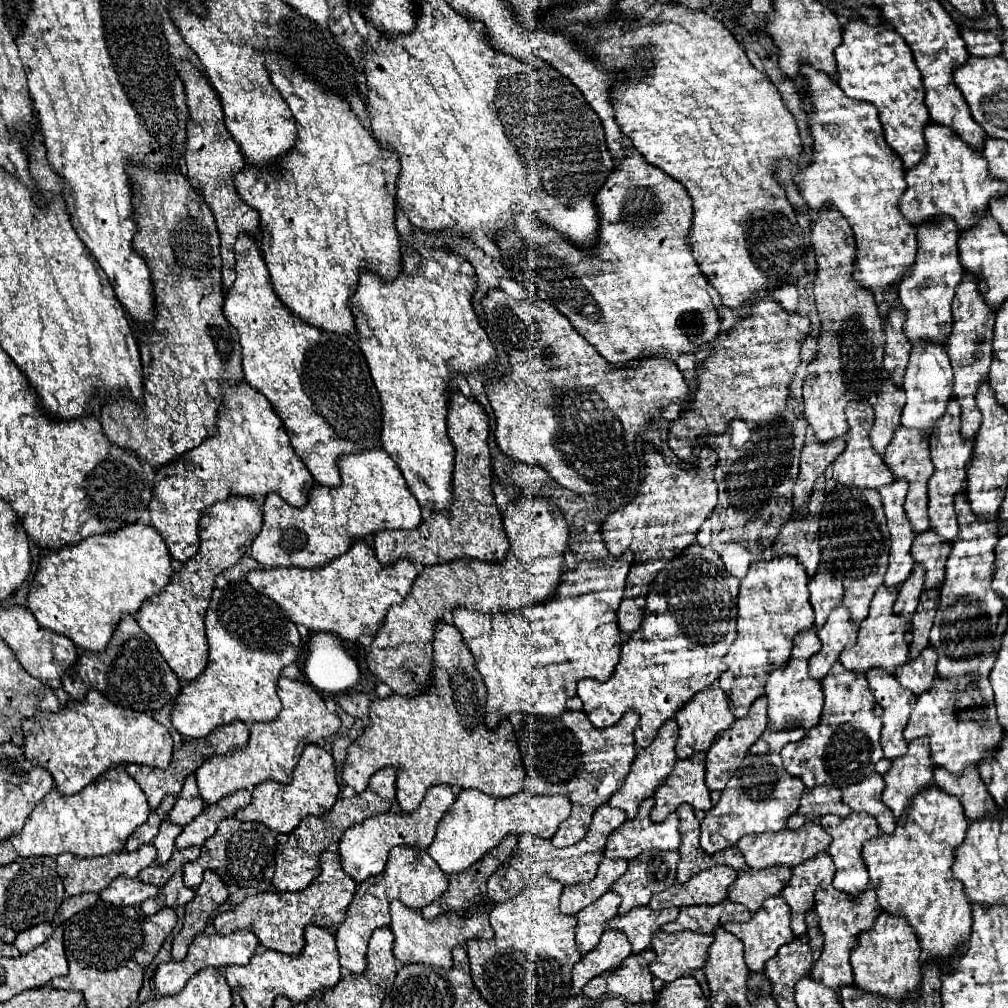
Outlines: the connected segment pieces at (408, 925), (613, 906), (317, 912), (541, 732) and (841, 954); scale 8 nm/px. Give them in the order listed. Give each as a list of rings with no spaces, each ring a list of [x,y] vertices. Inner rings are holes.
[[[402,902],[390,904],[392,924],[390,930],[394,932],[394,958],[398,964],[424,964],[424,966],[438,966],[450,970],[452,966],[452,948],[466,946],[468,940],[492,940],[492,928],[488,924],[488,908],[474,910],[470,918],[436,918],[434,922],[426,922],[418,910],[410,910]]]
[[[606,892],[594,906],[588,906],[586,910],[582,910],[582,914],[576,916],[578,918],[576,944],[582,956],[586,956],[588,952],[594,950],[594,946],[598,946],[604,928],[612,918],[618,916],[618,906],[620,906],[618,894]]]
[[[324,852],[320,856],[320,876],[304,890],[300,892],[262,892],[256,896],[248,896],[242,904],[236,908],[222,912],[214,918],[214,930],[220,936],[238,932],[238,930],[250,930],[256,934],[262,946],[296,956],[304,948],[304,928],[314,924],[314,926],[334,926],[344,920],[344,914],[348,910],[348,904],[354,896],[356,882],[340,870],[340,858],[336,852]]]
[[[566,710],[558,718],[526,718],[518,732],[518,746],[522,762],[526,766],[524,788],[540,792],[544,796],[566,796],[572,804],[568,822],[562,822],[552,838],[556,848],[568,848],[580,842],[590,826],[596,808],[608,802],[608,798],[622,786],[636,756],[634,728],[640,716],[626,712],[620,722],[610,728],[598,730],[590,724],[584,712]],[[608,778],[608,780],[606,780]],[[604,786],[610,786],[604,790]]]
[[[828,886],[826,890],[816,890],[814,912],[818,914],[820,930],[824,932],[824,950],[822,950],[818,962],[814,962],[810,978],[832,988],[834,992],[838,992],[840,988],[854,984],[854,974],[852,974],[852,966],[850,966],[850,952],[856,948],[860,934],[864,930],[870,930],[870,926],[874,926],[882,908],[878,906],[878,902],[874,898],[872,888],[866,890],[866,894],[862,894],[862,898],[858,898],[858,902],[850,902],[850,898],[846,898],[846,894]]]

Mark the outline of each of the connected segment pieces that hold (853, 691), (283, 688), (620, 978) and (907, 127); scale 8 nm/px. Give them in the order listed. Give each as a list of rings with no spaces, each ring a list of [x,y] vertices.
[[[836,662],[830,674],[822,680],[824,710],[818,726],[802,738],[802,742],[784,746],[782,762],[786,772],[800,778],[808,790],[816,786],[832,786],[846,790],[852,784],[862,782],[874,772],[876,762],[882,758],[880,730],[882,720],[872,714],[874,698],[868,688],[866,676],[850,674]]]
[[[280,678],[278,696],[282,700],[282,712],[274,722],[256,722],[250,726],[250,742],[244,750],[230,750],[226,756],[214,756],[206,760],[196,770],[198,790],[206,804],[214,804],[220,798],[234,794],[238,790],[252,792],[258,784],[274,780],[280,784],[290,784],[292,772],[300,762],[302,750],[308,744],[320,744],[322,740],[334,736],[340,728],[340,718],[334,712],[326,710],[320,694],[304,682]]]
[[[646,950],[642,954],[630,954],[616,970],[592,978],[582,992],[592,1000],[602,1000],[614,994],[624,996],[632,1004],[654,1004],[656,994],[652,988],[652,972],[648,966],[652,960],[652,950]]]
[[[852,20],[844,28],[842,44],[836,48],[834,56],[838,62],[836,80],[844,94],[852,100],[864,100],[878,108],[886,142],[902,158],[908,170],[914,168],[926,154],[924,130],[930,118],[924,104],[922,76],[914,64],[910,46],[898,32],[886,30],[882,24],[870,26],[862,20]]]

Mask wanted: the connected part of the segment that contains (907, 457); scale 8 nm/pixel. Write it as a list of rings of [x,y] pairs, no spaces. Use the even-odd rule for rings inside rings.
[[[900,426],[892,438],[892,442],[888,444],[886,452],[884,452],[884,464],[890,468],[890,472],[896,476],[896,478],[904,478],[908,480],[908,496],[906,496],[906,504],[904,504],[904,510],[906,510],[906,516],[914,528],[916,534],[922,534],[926,532],[930,526],[928,526],[928,480],[932,476],[932,460],[930,460],[930,434],[926,432],[920,432],[919,430],[906,430],[904,426]]]

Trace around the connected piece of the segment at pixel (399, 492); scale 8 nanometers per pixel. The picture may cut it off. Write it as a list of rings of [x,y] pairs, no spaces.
[[[380,448],[362,454],[348,454],[338,460],[342,486],[314,486],[306,508],[294,508],[278,494],[264,502],[264,528],[254,538],[250,556],[266,568],[322,568],[346,554],[358,540],[372,540],[382,530],[414,530],[422,524],[422,510],[408,490],[394,460]]]

